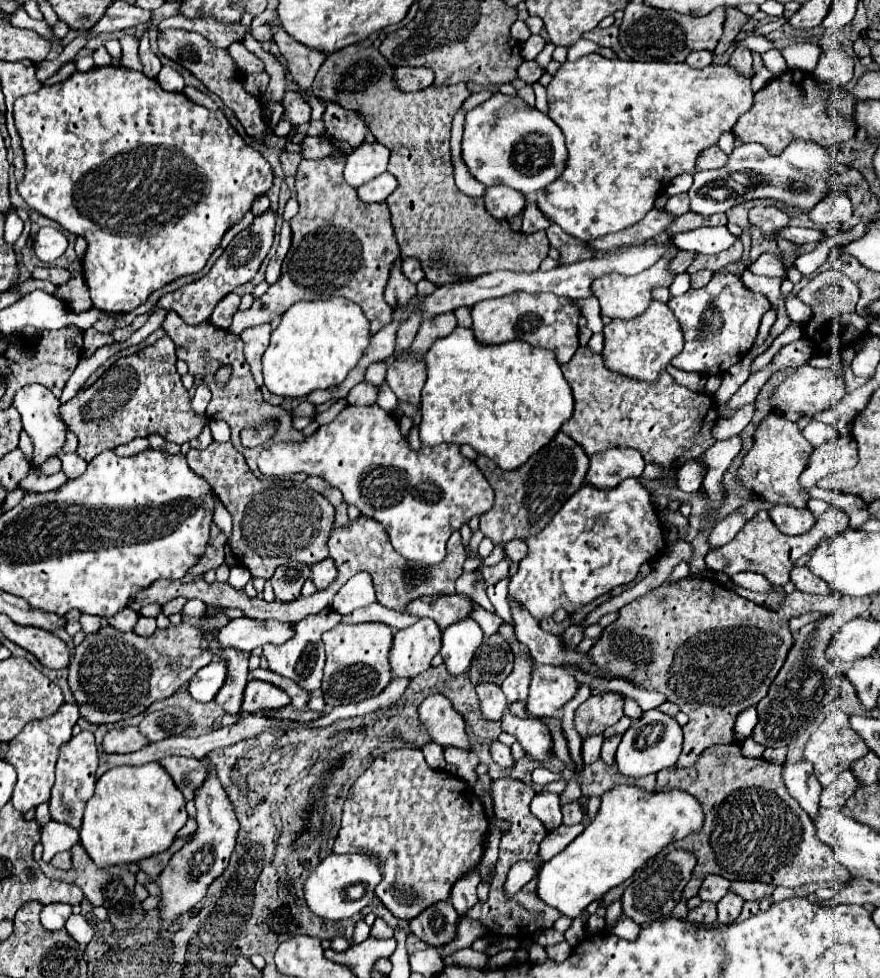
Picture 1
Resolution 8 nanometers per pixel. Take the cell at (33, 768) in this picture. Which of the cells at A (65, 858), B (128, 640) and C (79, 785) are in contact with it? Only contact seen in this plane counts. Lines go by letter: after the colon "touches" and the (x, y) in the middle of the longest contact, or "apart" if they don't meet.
A: apart
B: touches (79, 708)
C: touches (54, 767)

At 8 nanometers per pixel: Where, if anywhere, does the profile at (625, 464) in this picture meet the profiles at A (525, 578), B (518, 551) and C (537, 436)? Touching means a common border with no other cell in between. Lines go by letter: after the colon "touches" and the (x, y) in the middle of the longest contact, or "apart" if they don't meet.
A: touches (610, 488)
B: apart
C: apart

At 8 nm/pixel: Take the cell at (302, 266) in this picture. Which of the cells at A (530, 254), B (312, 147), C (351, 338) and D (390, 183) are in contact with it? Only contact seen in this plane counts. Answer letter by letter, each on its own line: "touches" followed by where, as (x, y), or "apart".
A: touches (393, 230)
B: touches (320, 158)
C: touches (330, 298)
D: touches (366, 202)

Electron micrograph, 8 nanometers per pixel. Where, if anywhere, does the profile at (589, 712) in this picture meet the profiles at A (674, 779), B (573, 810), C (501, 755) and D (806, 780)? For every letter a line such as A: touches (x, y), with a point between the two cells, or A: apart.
A: apart
B: apart
C: apart
D: apart

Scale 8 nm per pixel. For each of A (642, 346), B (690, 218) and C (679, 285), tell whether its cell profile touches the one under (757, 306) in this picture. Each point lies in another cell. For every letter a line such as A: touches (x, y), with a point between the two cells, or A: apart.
A: touches (681, 331)
B: apart
C: touches (681, 294)

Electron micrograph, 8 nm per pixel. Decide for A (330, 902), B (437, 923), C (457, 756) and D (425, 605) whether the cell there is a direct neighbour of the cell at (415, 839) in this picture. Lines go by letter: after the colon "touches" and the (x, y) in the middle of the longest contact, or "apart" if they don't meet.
A: touches (371, 858)
B: touches (427, 908)
C: touches (463, 780)
D: apart

